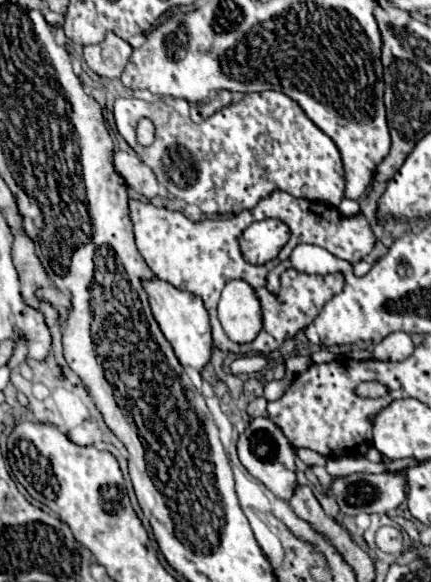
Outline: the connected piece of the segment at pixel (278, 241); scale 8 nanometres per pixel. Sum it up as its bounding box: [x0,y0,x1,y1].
[241,219,289,265]

